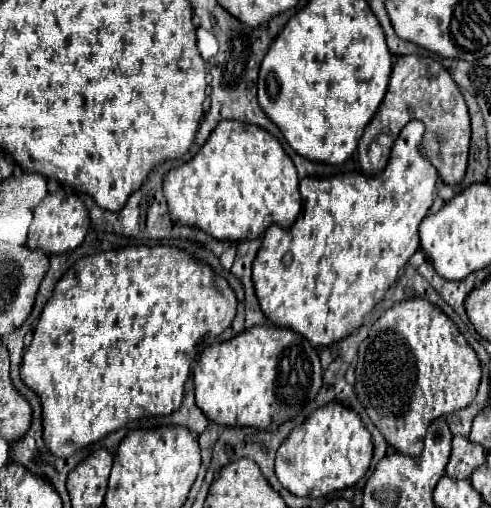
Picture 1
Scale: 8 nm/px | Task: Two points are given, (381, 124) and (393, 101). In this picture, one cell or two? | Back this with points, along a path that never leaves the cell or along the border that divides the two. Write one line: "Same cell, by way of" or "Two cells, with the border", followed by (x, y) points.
Same cell, by way of (384, 113)

